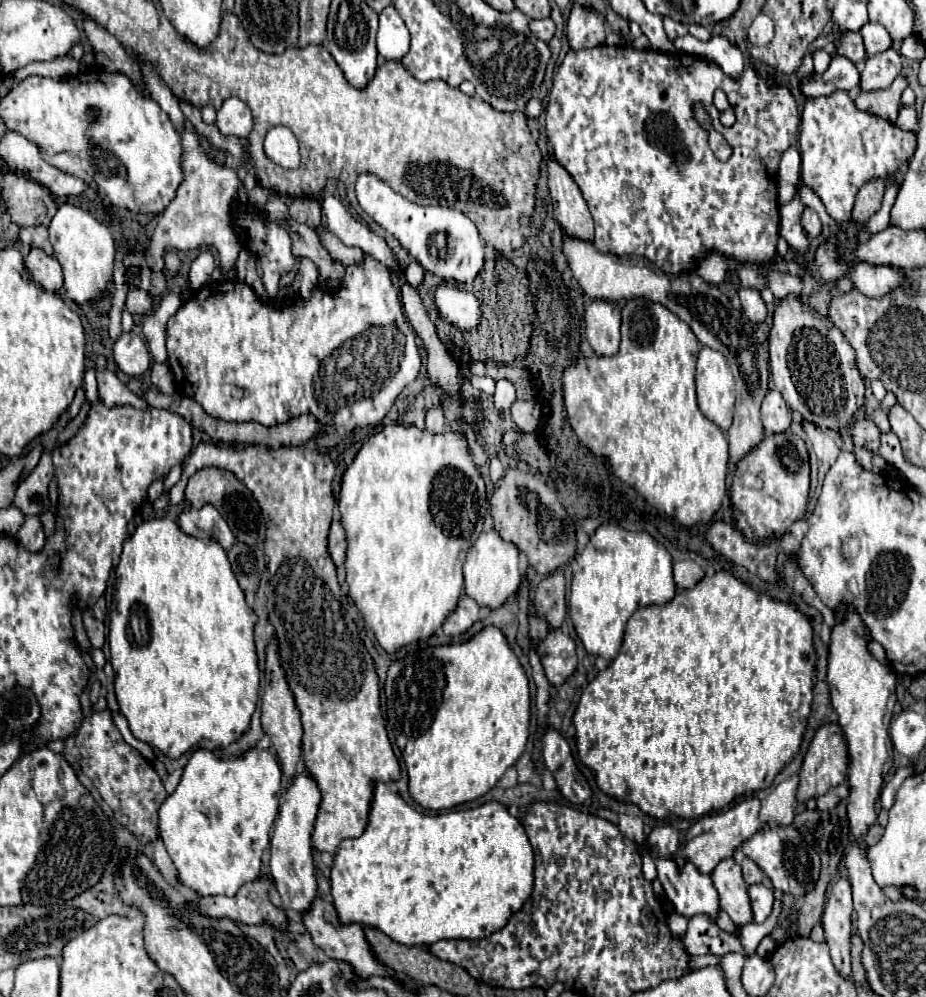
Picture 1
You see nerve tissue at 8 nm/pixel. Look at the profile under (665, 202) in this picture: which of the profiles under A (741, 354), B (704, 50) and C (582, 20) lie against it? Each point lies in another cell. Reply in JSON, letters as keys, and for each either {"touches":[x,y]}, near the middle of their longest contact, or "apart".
{"A":{"touches":[640,257]},"B":{"touches":[714,63]},"C":{"touches":[587,48]}}

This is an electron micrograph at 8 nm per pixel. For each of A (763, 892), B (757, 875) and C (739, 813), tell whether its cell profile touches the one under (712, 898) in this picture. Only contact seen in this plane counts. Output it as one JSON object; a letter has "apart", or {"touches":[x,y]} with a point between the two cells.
{"A":"apart","B":"apart","C":{"touches":[692,865]}}

